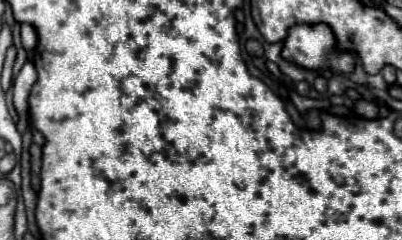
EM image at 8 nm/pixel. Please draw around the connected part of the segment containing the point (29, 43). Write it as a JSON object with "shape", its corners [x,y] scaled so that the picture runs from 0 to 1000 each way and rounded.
{"shape":[[[50,100],[50,150],[55,150],[55,192],[60,192],[60,208],[65,208],[65,217],[85,208],[95,158],[90,158],[90,133],[85,133],[85,117],[80,117],[75,100]]]}

